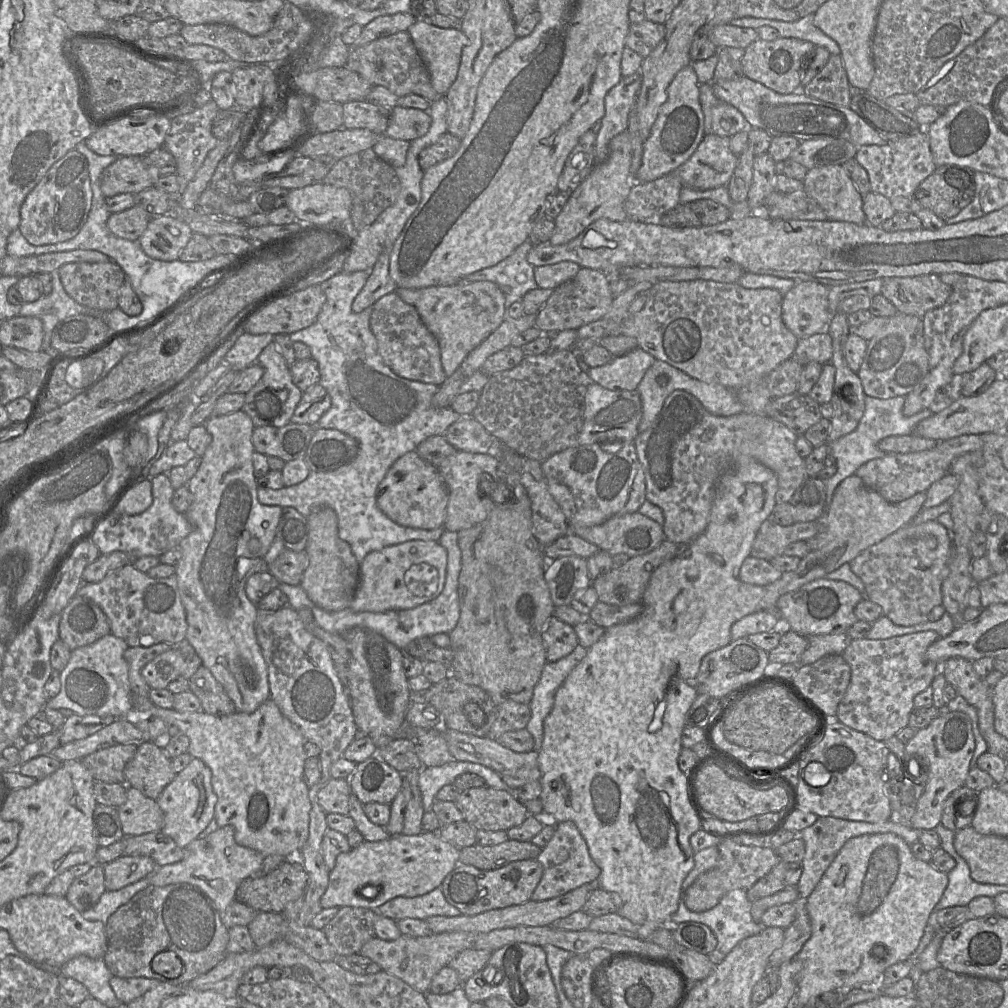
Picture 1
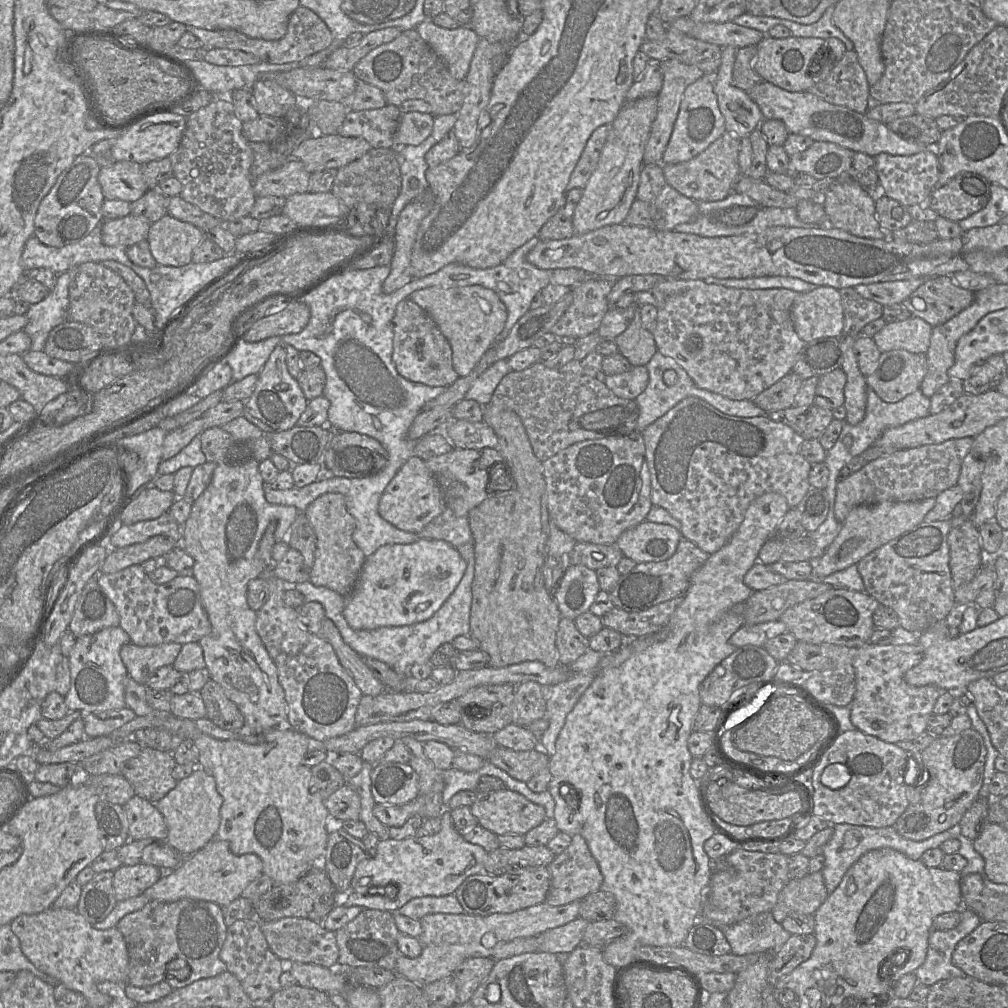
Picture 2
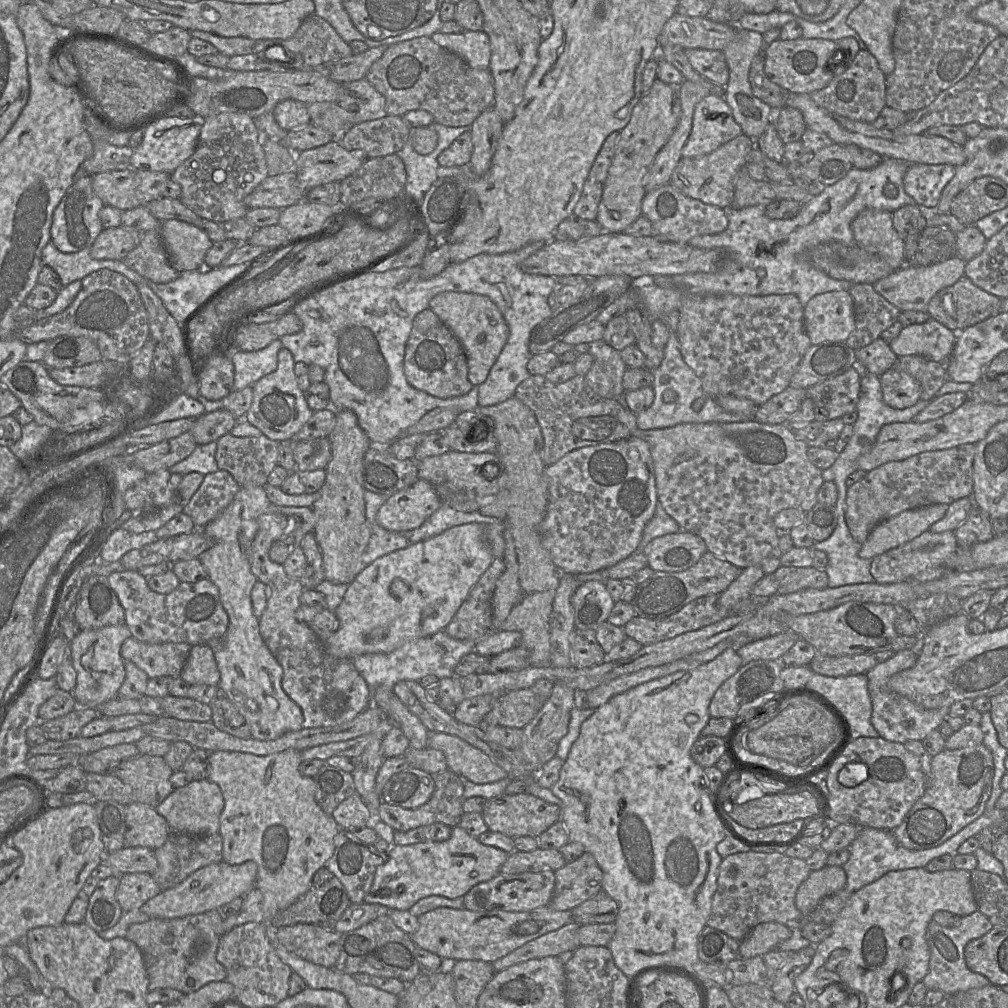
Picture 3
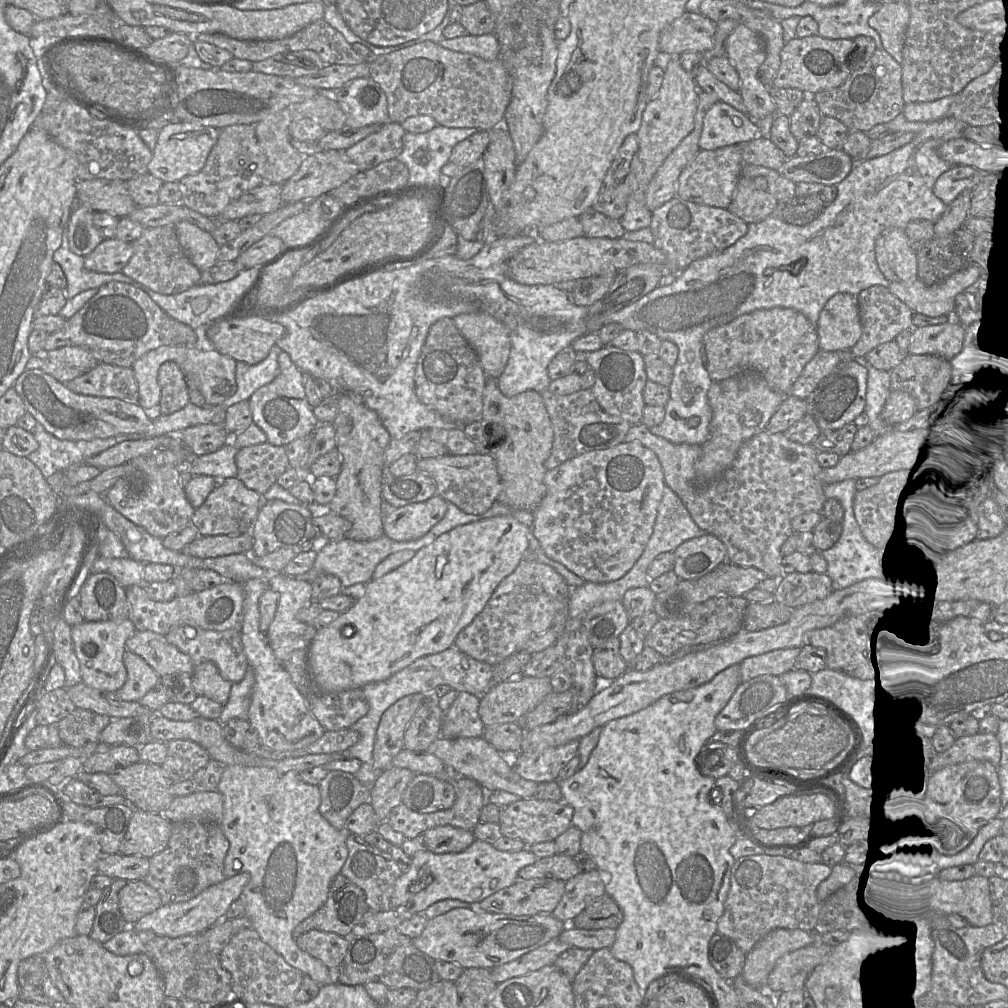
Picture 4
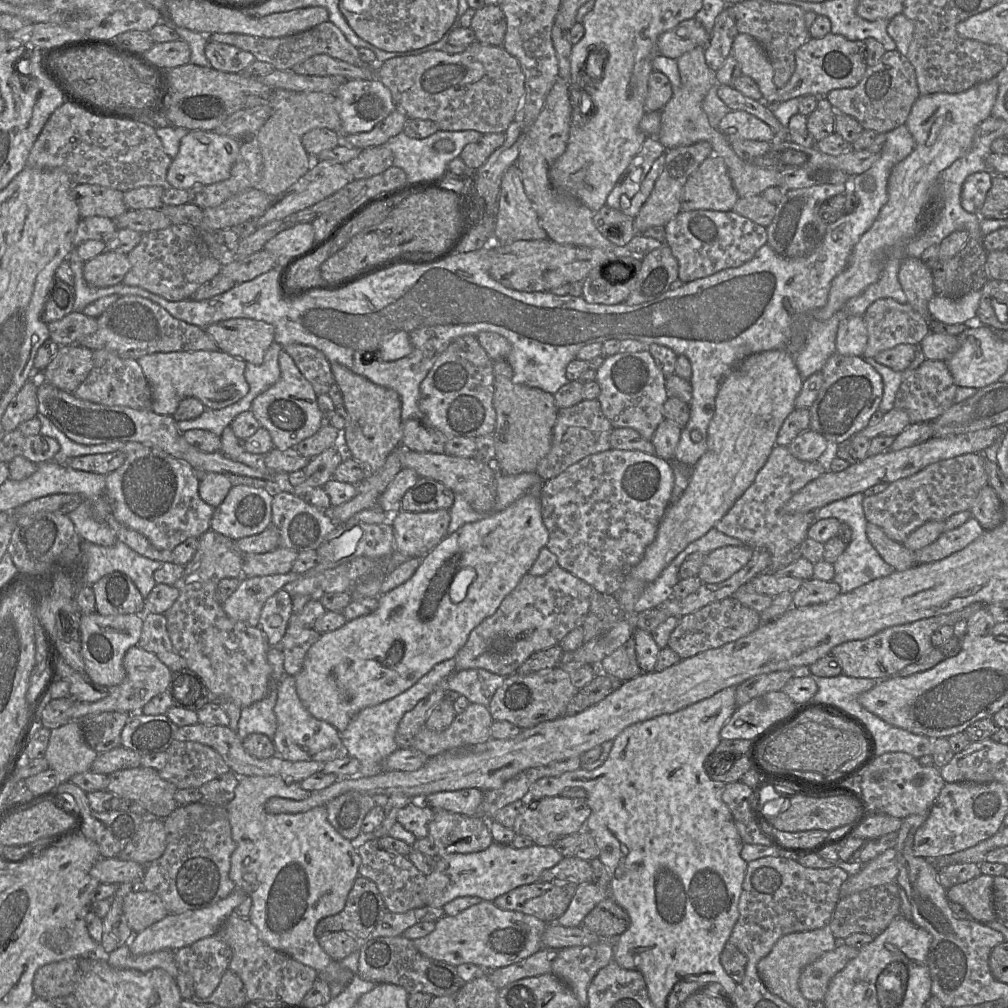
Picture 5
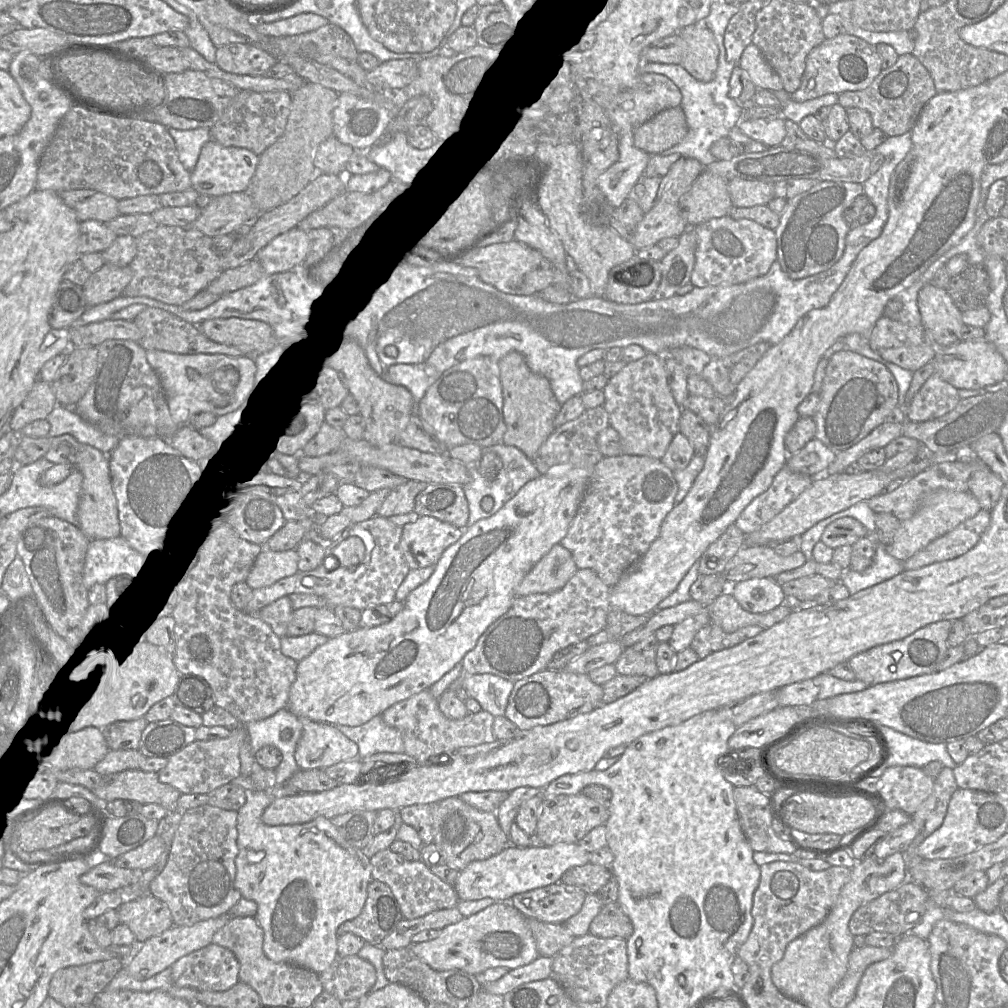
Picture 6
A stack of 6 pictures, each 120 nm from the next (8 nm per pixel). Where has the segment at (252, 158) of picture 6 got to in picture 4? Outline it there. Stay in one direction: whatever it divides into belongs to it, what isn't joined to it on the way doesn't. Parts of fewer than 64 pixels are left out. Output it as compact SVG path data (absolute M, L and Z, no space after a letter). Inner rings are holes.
M172 122L159 129L148 173L165 182L179 182L183 177L201 171L216 144L220 129L191 122Z

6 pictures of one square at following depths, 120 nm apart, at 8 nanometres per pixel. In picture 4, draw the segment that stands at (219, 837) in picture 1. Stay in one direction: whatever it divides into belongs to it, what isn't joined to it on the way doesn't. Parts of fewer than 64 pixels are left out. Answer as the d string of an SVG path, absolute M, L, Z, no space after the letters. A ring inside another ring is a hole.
M248 872L238 873L232 877L226 878L222 882L206 888L196 897L188 901L163 904L158 909L143 916L139 921L133 924L133 929L136 932L153 931L155 934L170 938L190 934L202 934L225 918L225 913L229 909L231 903L240 897L244 886L249 880L250 874Z

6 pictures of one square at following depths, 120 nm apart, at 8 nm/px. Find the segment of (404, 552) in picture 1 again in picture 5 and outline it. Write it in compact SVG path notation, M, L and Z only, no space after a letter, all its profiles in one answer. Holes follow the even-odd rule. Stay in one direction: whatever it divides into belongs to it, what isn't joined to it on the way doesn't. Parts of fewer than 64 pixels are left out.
M539 491L526 493L502 511L480 521L467 523L447 535L422 558L409 580L378 596L379 605L374 612L320 635L308 650L301 670L293 676L303 706L315 718L341 732L364 708L394 698L413 686L438 663L455 658L471 631L493 615L504 598L529 573L548 539Z

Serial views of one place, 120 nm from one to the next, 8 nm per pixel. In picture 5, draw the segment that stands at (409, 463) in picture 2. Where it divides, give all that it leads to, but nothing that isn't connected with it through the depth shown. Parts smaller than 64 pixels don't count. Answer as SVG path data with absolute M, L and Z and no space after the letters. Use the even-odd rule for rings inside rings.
M445 509L400 511L392 523L395 550L408 558L423 558L448 535L450 519Z

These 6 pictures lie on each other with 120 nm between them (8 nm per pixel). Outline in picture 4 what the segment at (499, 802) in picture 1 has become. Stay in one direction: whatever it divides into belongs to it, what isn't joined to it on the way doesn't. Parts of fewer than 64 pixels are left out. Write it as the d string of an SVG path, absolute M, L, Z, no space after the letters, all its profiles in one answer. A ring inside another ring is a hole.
M520 798L502 807L498 822L501 833L509 838L523 841L526 845L554 841L572 826L573 808L563 801L539 798Z

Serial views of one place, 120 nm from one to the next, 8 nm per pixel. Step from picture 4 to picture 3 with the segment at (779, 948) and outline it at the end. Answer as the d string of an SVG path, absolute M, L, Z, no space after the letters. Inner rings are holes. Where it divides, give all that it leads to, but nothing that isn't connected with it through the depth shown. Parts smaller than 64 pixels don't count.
M760 923L739 942L739 955L752 958L776 950L791 934L792 930L781 923Z

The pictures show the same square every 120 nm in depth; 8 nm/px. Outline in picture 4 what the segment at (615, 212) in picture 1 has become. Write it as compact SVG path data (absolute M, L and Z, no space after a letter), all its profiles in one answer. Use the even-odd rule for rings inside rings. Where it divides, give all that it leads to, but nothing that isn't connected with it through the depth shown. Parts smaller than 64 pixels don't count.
M672 55L664 70L661 87L656 96L647 102L640 128L635 134L638 149L633 156L630 173L625 178L630 186L630 197L626 212L619 220L625 231L649 228L651 212L645 205L646 188L665 158L693 130L699 93L692 72L683 68L680 55Z

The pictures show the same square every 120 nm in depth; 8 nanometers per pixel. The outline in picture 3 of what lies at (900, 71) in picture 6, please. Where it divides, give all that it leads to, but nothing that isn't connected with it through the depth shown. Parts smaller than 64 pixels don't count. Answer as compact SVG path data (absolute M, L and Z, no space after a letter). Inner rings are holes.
M860 49L847 66L838 65L833 71L835 75L829 84L808 94L810 98L834 114L873 124L886 107L886 75L880 69L877 59L867 49Z

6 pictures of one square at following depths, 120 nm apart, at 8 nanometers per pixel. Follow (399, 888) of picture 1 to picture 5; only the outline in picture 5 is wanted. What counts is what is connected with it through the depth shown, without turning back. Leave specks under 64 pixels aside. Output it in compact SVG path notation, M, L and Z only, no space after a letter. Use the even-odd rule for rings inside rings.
M493 842L488 848L473 853L456 853L436 858L433 872L426 875L426 905L442 908L457 897L477 896L484 901L495 898L521 885L539 881L541 873L564 858L552 845L514 848Z

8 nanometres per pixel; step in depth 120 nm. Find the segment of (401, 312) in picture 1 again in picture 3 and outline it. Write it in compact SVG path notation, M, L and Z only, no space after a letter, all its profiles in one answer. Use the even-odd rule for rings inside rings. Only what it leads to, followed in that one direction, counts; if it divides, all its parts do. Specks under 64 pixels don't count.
M429 308L413 320L405 348L404 373L412 387L441 399L466 395L473 388L468 379L467 358L462 344Z

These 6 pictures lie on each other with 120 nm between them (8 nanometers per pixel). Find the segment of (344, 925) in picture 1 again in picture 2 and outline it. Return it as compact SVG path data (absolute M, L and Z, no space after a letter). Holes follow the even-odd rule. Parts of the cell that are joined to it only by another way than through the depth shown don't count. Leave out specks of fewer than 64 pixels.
M363 909L352 921L335 931L339 950L337 965L350 967L380 967L394 971L396 961L402 955L397 947L400 935L393 913L377 909Z

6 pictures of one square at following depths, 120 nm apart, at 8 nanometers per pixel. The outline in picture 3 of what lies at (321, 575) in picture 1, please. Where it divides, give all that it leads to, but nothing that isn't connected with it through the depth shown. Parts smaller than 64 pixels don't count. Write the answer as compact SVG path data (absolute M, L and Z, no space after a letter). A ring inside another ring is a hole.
M351 410L335 411L335 424L329 441L332 455L325 469L326 479L319 490L319 499L311 507L316 518L313 532L322 552L325 580L350 584L367 567L363 554L371 530L366 519L363 460L372 443Z

